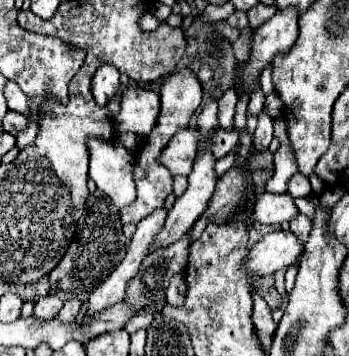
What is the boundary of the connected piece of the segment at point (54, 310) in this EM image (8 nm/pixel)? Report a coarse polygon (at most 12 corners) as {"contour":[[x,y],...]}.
{"contour":[[57,295],[35,299],[35,317],[53,319],[63,307]]}

